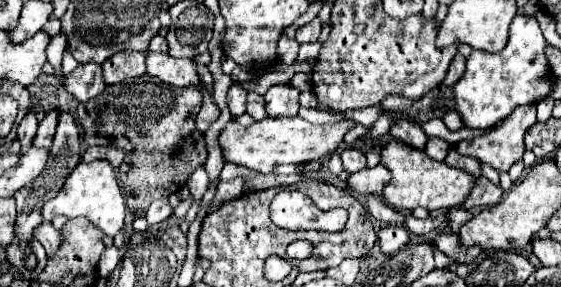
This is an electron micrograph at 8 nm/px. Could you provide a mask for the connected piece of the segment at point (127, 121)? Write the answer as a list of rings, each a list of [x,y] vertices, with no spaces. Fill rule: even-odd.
[[[126,79],[116,85],[108,85],[98,99],[90,99],[78,105],[78,121],[84,127],[84,139],[88,145],[116,145],[124,147],[128,153],[118,167],[118,181],[128,203],[128,209],[134,217],[146,217],[146,211],[154,199],[168,197],[176,193],[192,175],[192,171],[206,161],[206,141],[204,135],[196,129],[196,115],[202,107],[202,89],[156,89],[156,81]]]

